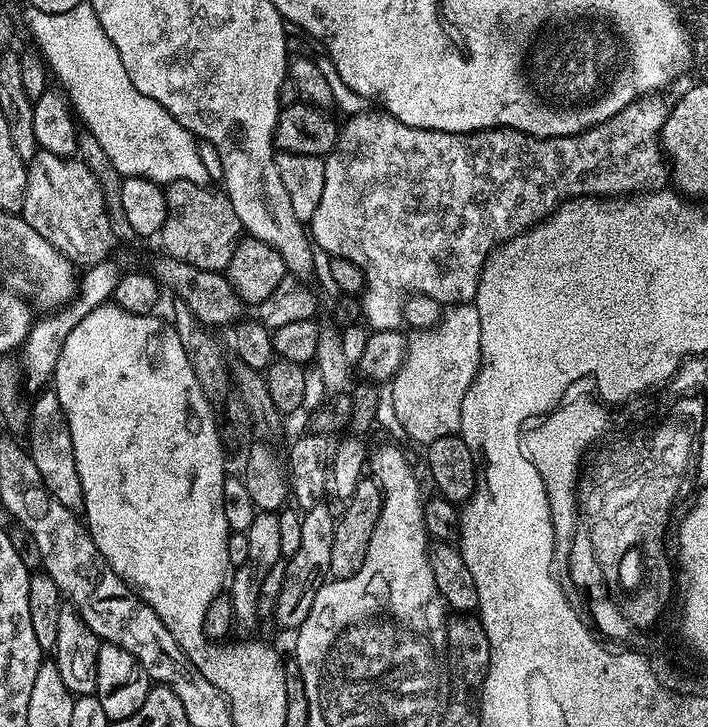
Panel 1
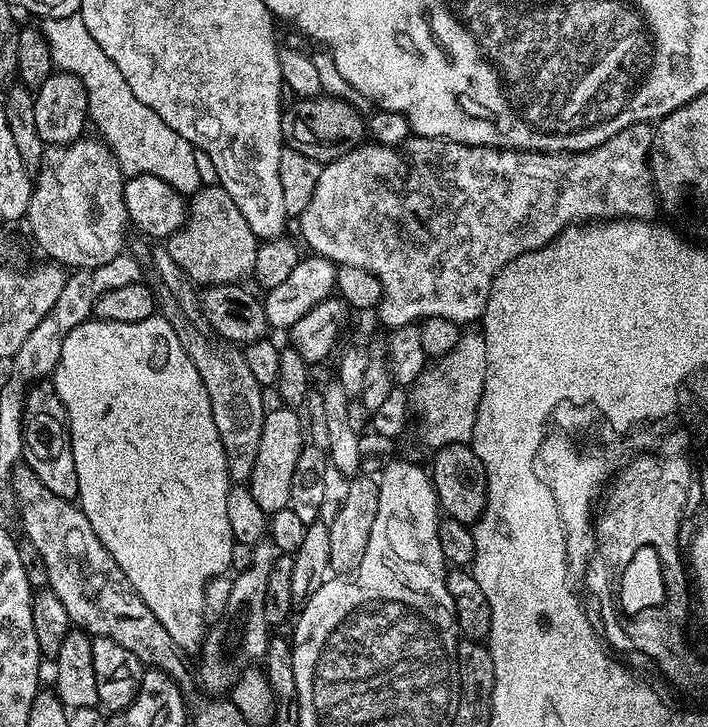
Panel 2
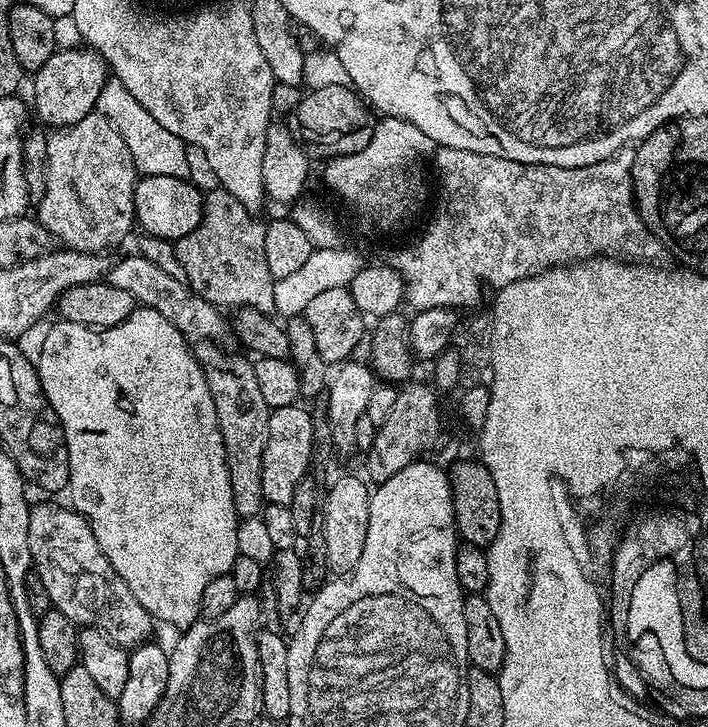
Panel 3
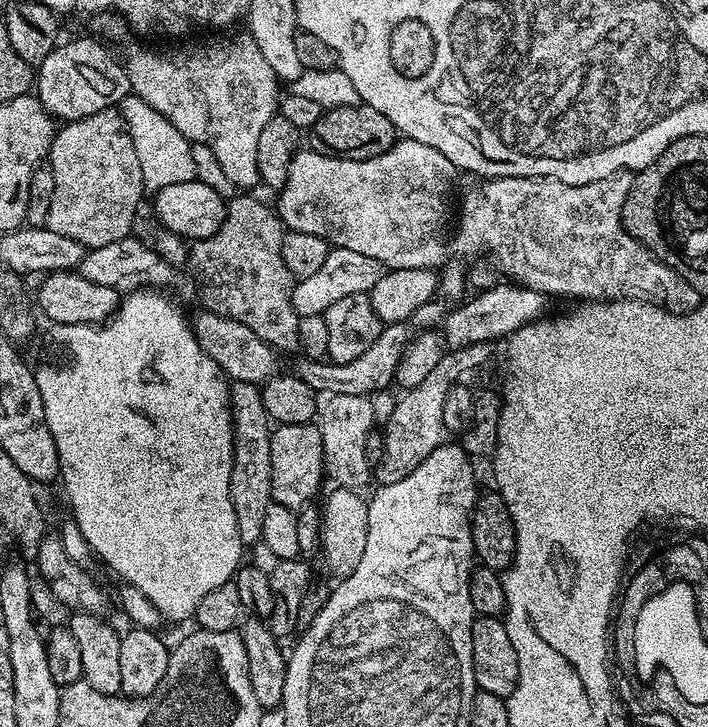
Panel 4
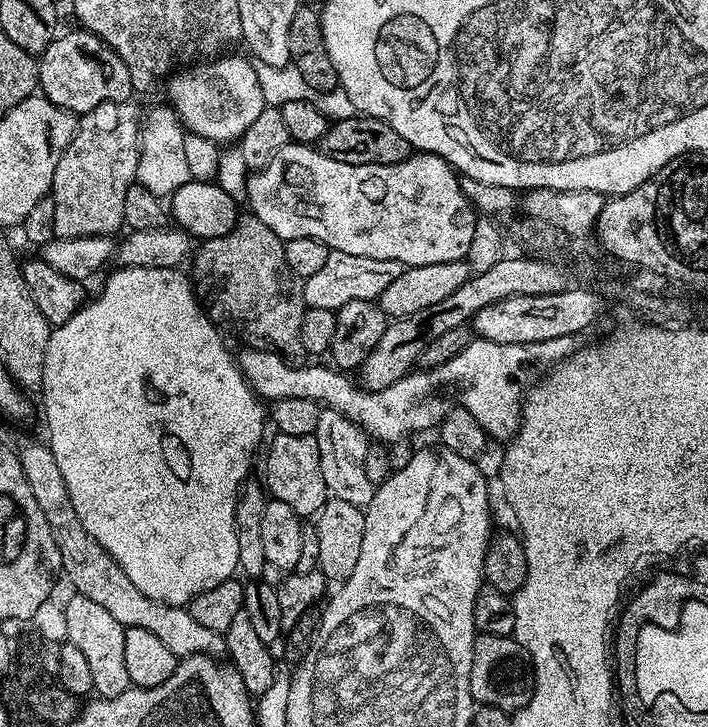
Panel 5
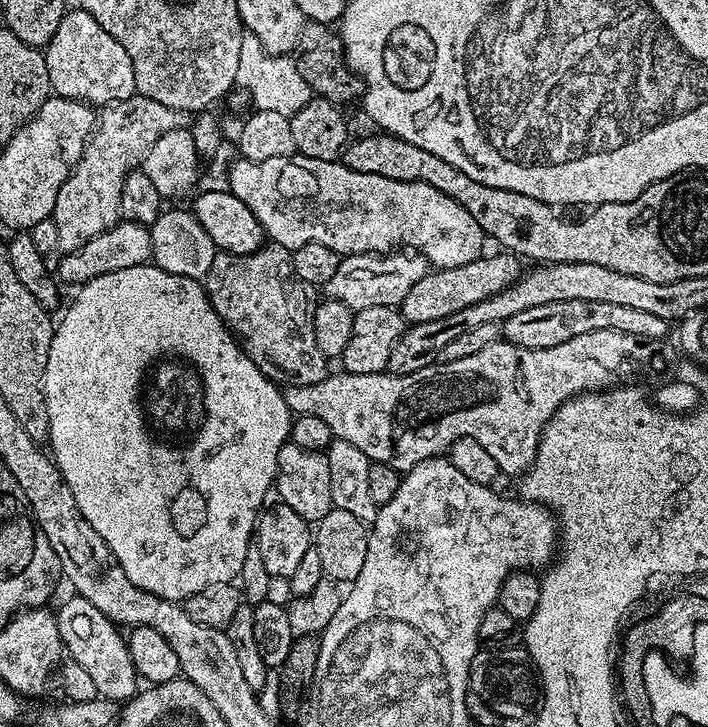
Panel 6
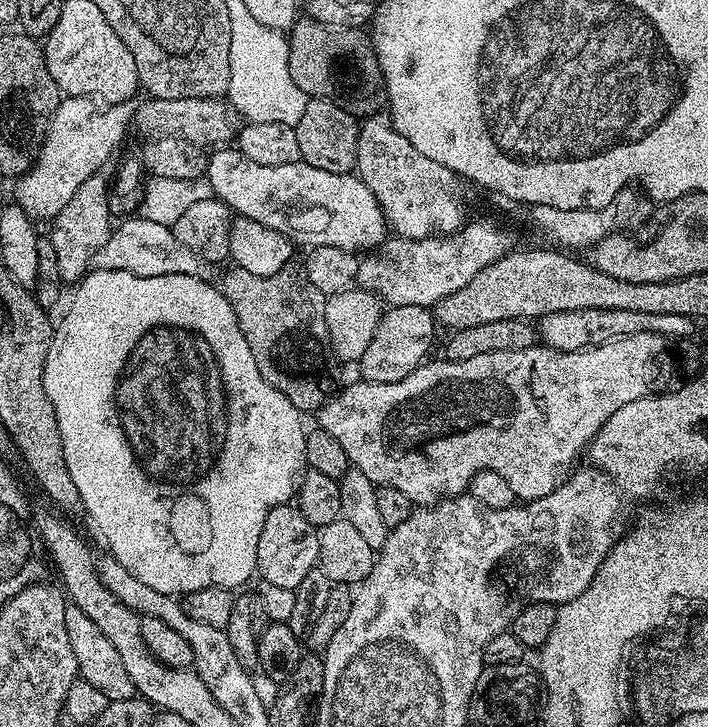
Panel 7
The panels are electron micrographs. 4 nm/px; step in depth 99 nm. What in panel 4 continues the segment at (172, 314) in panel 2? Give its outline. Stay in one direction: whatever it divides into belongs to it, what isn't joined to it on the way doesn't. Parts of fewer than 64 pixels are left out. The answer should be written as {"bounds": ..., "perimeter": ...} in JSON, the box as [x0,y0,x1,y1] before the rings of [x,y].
{"bounds":[228,381,273,548],"perimeter":[[[235,381],[228,392],[228,405],[232,412],[230,498],[237,518],[239,538],[245,547],[250,548],[261,541],[263,517],[269,504],[273,503],[270,486],[271,433],[257,385]]]}

